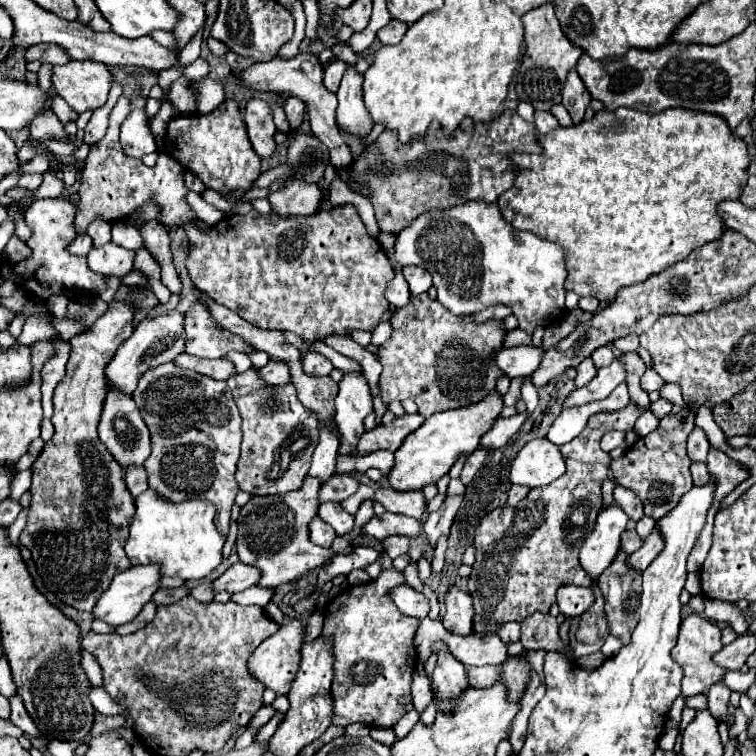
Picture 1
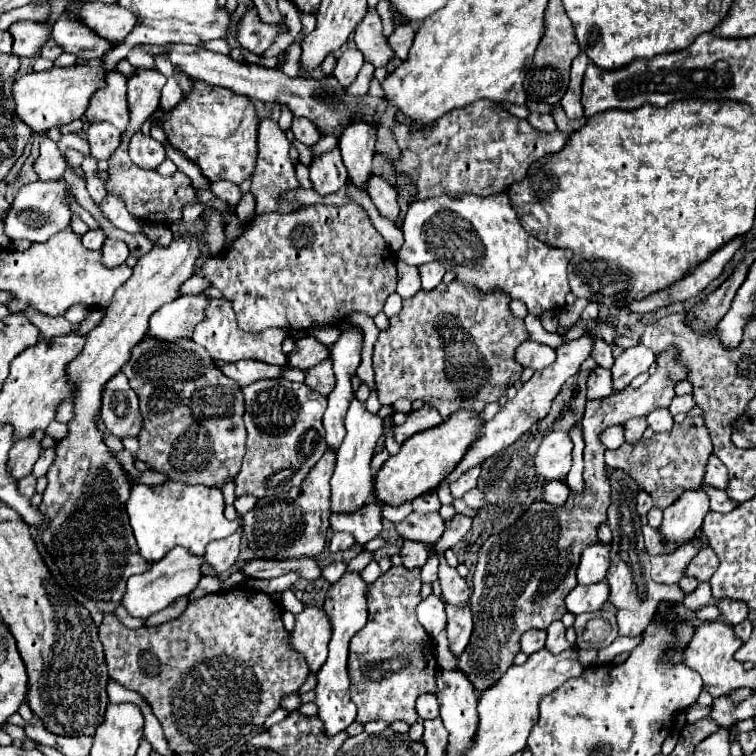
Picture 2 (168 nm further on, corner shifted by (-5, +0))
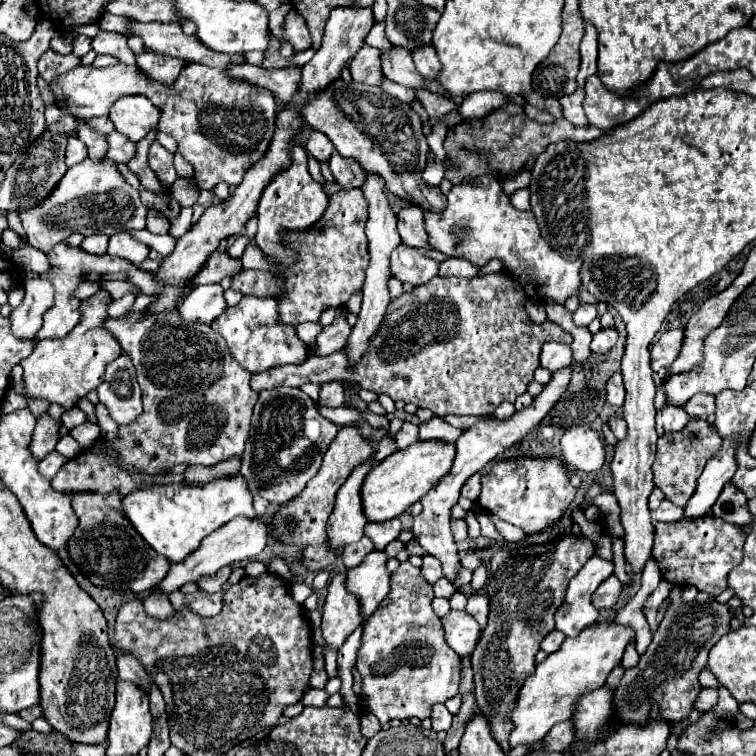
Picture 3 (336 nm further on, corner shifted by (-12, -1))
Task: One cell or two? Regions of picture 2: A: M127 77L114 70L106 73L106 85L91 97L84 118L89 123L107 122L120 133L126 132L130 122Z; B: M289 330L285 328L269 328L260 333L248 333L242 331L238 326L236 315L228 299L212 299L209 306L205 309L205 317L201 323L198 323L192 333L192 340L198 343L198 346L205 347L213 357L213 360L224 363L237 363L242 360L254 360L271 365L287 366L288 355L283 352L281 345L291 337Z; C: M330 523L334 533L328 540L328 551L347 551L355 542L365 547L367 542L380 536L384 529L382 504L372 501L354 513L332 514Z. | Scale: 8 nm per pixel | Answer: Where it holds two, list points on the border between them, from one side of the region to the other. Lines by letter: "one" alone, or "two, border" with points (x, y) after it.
A: one
B: one
C: two, border (334, 532), (348, 532), (356, 541)

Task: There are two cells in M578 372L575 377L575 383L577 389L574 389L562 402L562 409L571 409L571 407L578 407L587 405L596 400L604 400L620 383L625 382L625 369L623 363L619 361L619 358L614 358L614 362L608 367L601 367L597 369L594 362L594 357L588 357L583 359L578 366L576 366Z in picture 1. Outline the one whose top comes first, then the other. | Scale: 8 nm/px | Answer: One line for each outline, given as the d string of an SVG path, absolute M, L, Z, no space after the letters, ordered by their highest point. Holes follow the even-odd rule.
M594 357L583 359L575 369L578 372L575 377L577 387L579 388L587 385L587 383L590 383L590 380L594 379L597 372Z
M619 358L608 367L597 369L590 383L574 389L562 402L562 409L587 405L596 400L604 400L620 383L625 382L625 369Z

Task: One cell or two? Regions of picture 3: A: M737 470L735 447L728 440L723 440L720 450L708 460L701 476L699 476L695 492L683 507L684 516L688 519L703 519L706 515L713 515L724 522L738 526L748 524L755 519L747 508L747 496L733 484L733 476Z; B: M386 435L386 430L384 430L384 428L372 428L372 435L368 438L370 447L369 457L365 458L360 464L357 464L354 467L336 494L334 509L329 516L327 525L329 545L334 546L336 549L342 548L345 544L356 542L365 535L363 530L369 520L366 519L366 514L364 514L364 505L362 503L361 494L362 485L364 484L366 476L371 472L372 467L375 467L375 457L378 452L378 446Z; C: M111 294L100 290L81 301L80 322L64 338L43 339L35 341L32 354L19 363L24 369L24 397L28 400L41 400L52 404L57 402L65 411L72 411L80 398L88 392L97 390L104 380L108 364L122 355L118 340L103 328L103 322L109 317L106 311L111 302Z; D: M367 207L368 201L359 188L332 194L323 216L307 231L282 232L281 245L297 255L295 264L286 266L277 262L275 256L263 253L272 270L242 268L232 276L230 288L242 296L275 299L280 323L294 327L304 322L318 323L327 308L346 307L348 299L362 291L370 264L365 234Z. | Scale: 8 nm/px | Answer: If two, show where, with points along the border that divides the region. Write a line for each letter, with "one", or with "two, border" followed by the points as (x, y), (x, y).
A: two, border (732, 481), (730, 480), (721, 489), (711, 507), (711, 514)
B: one
C: one
D: one

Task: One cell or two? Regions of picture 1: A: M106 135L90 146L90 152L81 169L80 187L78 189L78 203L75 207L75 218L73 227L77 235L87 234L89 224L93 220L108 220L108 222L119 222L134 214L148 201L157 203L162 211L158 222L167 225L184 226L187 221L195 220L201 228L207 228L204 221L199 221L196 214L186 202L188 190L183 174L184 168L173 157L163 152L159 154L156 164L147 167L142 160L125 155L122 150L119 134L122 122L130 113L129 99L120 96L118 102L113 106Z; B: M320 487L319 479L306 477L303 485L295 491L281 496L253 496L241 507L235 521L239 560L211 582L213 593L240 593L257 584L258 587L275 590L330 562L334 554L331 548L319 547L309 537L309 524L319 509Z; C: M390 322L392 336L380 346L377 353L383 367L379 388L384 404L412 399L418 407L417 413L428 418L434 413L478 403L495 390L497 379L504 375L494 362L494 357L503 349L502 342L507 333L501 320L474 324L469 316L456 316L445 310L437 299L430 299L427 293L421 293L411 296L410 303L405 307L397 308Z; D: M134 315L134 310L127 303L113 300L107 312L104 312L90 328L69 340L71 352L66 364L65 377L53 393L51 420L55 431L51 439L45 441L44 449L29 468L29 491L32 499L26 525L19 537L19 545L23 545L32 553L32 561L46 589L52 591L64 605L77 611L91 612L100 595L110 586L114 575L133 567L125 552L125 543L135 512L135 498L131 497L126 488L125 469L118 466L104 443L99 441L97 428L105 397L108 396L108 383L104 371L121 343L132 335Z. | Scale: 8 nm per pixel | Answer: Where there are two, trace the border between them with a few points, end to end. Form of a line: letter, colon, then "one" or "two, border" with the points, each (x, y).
A: one
B: two, border (238, 560), (255, 566), (258, 569), (260, 574), (258, 583)
C: one
D: one

